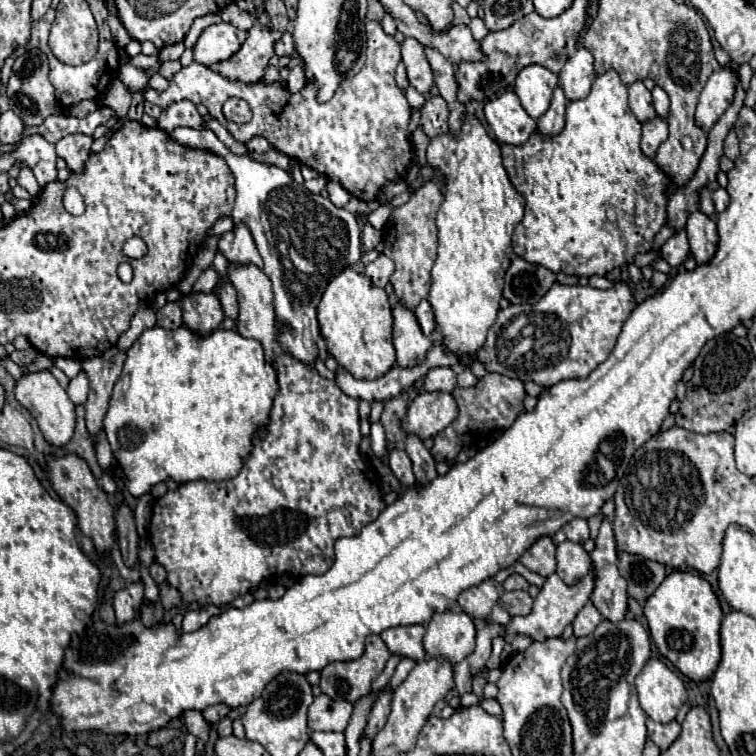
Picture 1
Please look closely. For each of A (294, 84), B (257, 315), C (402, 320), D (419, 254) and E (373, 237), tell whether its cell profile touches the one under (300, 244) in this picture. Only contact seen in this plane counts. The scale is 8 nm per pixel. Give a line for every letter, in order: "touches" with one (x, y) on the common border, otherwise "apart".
A: apart
B: touches (273, 304)
C: apart
D: apart
E: touches (359, 237)

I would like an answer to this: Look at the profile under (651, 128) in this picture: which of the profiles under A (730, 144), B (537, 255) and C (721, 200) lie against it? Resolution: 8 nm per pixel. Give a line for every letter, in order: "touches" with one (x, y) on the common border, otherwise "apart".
A: apart
B: touches (640, 143)
C: apart

